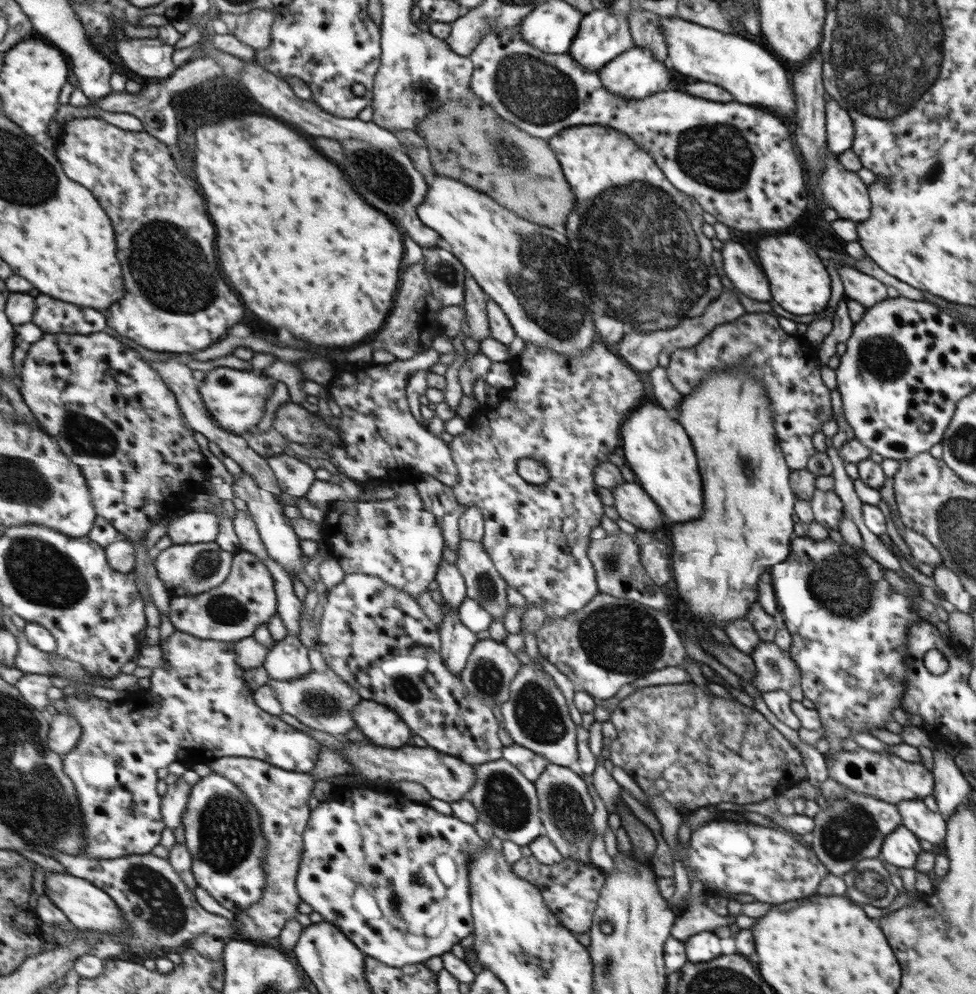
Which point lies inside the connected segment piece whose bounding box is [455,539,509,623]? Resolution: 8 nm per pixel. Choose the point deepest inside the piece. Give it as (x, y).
(484, 583)

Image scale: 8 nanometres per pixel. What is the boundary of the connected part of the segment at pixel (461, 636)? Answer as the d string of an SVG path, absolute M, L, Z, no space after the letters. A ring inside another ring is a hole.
M447 604L441 606L443 608L442 625L439 626L441 655L450 671L461 674L472 652L472 647L478 641L476 633L462 624L456 608Z

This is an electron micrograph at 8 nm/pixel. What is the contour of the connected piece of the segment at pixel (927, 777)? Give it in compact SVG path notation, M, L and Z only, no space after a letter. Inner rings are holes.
M858 747L854 751L842 750L840 755L828 757L825 759L825 762L829 777L846 786L848 790L855 790L856 792L879 798L893 805L897 805L899 802L902 802L902 800L922 800L926 798L926 796L932 795L935 787L935 778L932 771L926 769L922 762L908 762L890 752L879 753Z

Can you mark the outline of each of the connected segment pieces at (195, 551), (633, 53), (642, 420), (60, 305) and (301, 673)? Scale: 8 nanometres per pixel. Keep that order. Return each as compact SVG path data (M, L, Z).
M217 541L213 543L173 544L159 552L157 567L161 577L176 597L201 595L221 587L229 579L235 563L235 552L222 548Z
M634 46L604 67L604 72L598 72L602 83L610 92L617 93L622 98L628 100L642 100L647 96L668 90L670 84L670 72L668 63L661 62L654 57L654 52L650 48Z
M646 402L634 410L630 420L626 420L623 430L624 438L622 439L622 448L624 448L624 458L628 467L632 470L635 480L659 505L675 523L688 523L694 519L700 518L704 505L702 504L702 482L694 448L692 442L682 428L678 420L672 420L672 416L661 406L656 406Z
M48 294L38 296L38 310L34 322L46 333L92 335L108 331L108 318L94 308L80 308L76 304L68 304L56 300Z
M298 636L277 641L268 653L265 667L272 679L279 681L295 681L304 679L314 672L311 649Z

